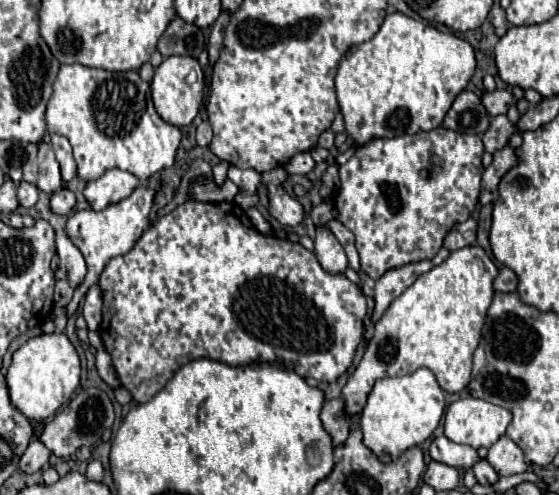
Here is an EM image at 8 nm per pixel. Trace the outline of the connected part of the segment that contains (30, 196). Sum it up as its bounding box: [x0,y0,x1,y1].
[19,181,37,207]

